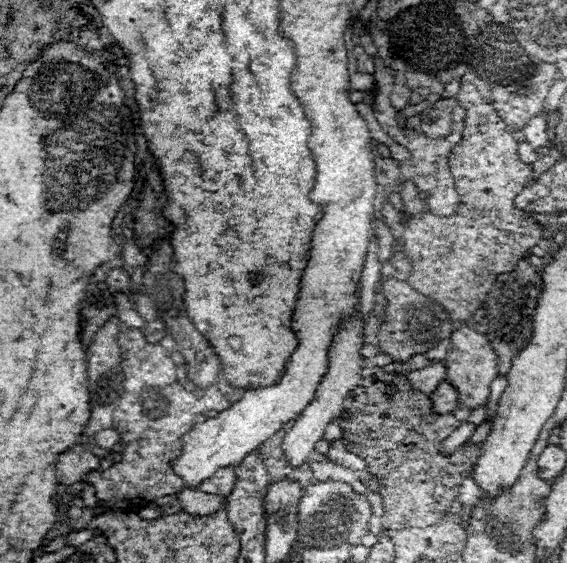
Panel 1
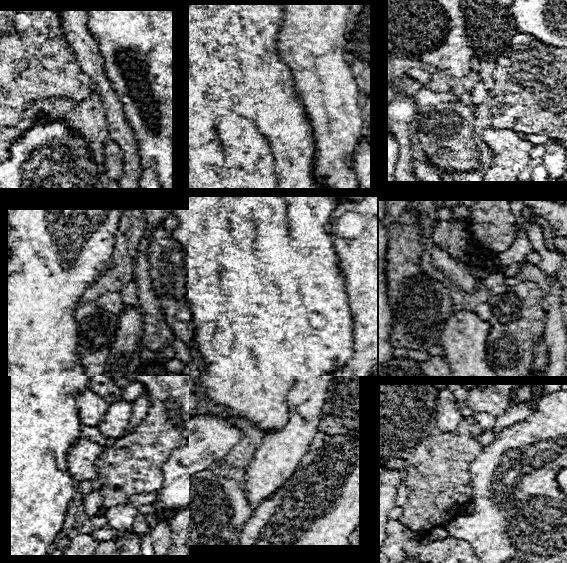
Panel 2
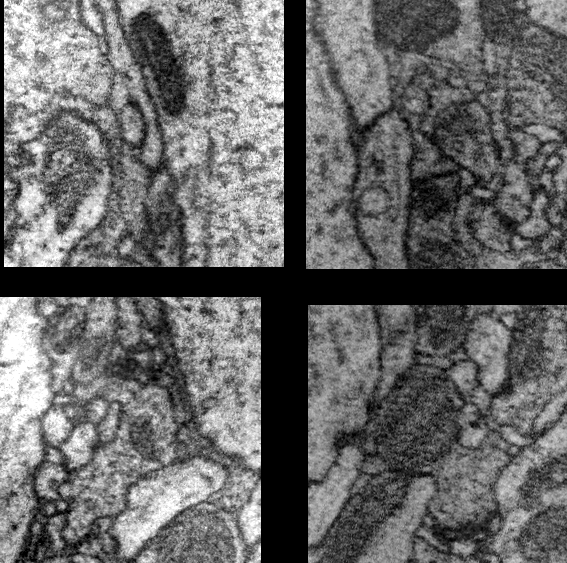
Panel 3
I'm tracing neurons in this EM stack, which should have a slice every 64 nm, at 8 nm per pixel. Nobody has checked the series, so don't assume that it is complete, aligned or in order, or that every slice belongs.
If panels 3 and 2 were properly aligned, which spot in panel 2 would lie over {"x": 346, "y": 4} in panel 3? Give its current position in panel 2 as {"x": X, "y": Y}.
{"x": 316, "y": 22}

